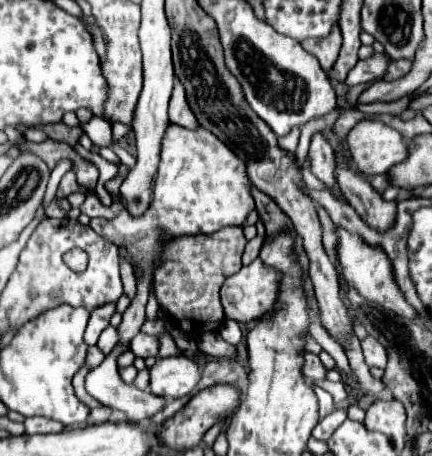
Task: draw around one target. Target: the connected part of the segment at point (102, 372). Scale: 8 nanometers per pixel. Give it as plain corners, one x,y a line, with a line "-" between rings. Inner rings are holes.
114,348
114,350
104,358
104,362
102,362
100,366
96,366
94,370
88,372
88,376
86,376
86,390
88,390
88,394
94,396
100,404
124,412
124,416
126,416
128,422
135,422
146,428
156,430
157,425
151,418
156,412
160,412
160,410
166,406
166,400
154,396
154,394
148,392
148,390
138,390
136,386
130,386
130,384
122,382
120,374
118,374
118,366
116,366
116,356
118,356
118,354
120,354
120,352
116,352
116,348

